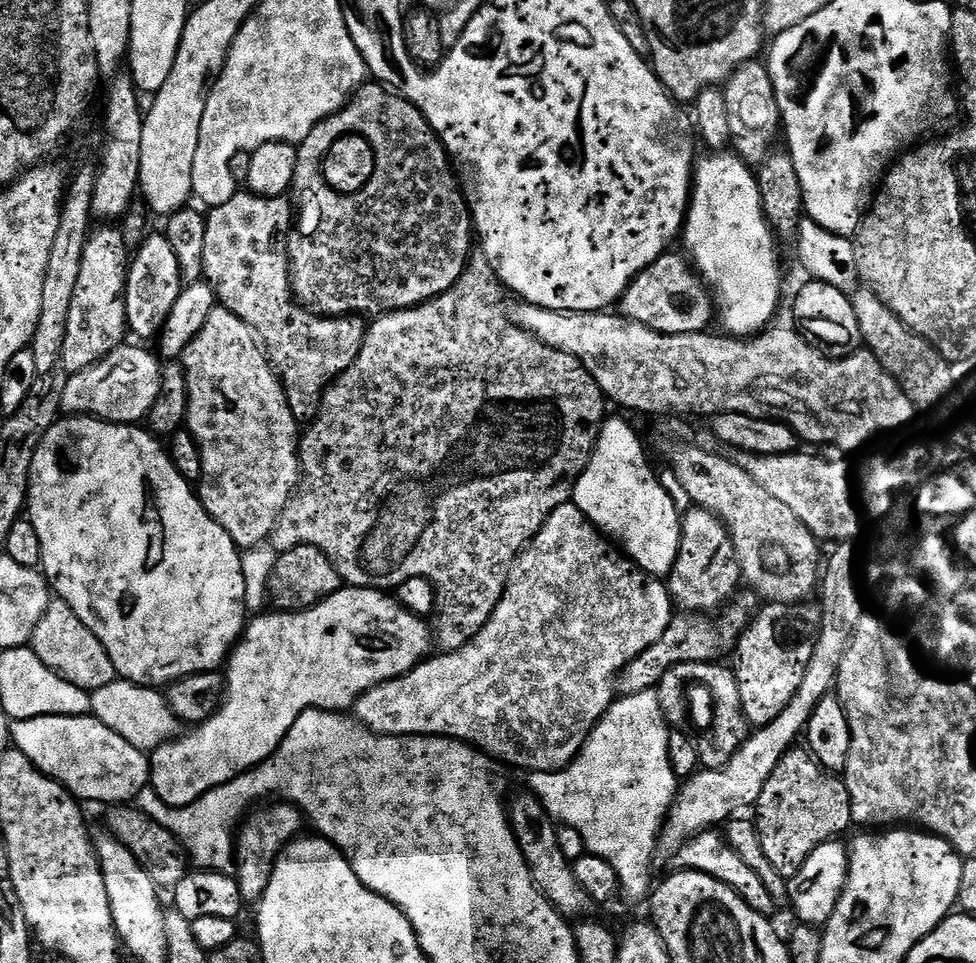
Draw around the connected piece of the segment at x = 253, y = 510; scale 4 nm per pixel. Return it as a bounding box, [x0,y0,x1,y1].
[182,306,302,550]

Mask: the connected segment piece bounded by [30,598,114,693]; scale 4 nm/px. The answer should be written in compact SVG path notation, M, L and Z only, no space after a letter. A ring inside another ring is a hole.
M56 598L49 603L42 622L38 622L34 630L30 647L46 667L56 672L66 682L73 683L74 686L83 688L88 693L112 684L104 680L104 676L108 676L104 668L114 668L114 662L110 662L110 654L104 648L104 641L95 637L62 599ZM92 680L96 680L96 684L92 684Z

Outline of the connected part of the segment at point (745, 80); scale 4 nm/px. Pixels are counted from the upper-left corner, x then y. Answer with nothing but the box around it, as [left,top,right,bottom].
[722,61,780,166]

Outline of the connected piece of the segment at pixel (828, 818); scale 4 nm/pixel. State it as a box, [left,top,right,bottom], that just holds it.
[754,747,853,878]

